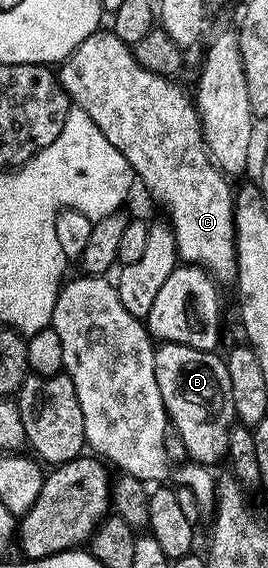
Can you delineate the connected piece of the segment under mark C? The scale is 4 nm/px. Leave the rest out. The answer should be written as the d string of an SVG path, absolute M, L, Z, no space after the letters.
M98 31L90 35L87 39L83 39L83 43L79 43L79 47L75 47L75 51L70 57L65 58L59 65L59 76L61 86L68 93L70 102L81 112L86 113L89 118L99 127L99 131L103 131L103 135L107 135L107 143L111 143L111 147L115 147L127 159L129 168L134 174L145 184L145 189L166 209L167 220L169 226L173 228L175 235L175 243L177 244L177 256L182 262L190 265L200 265L201 268L208 271L213 276L213 280L218 283L236 282L237 280L237 248L235 247L235 223L233 222L233 202L235 200L234 190L229 190L226 174L217 168L214 160L209 155L208 149L205 147L205 136L201 130L201 117L197 113L197 107L194 98L181 85L176 85L176 80L159 75L155 71L147 71L147 67L143 67L135 59L133 50L123 39L119 39L119 35L115 35L112 31Z

